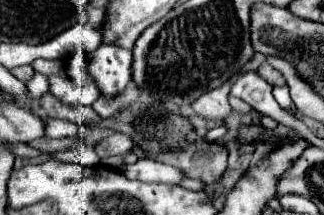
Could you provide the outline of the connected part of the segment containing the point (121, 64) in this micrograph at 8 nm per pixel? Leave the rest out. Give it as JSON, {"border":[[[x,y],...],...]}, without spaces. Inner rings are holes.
{"border":[[[100,45],[96,51],[87,54],[87,63],[86,71],[98,85],[102,97],[118,97],[130,83],[132,51]]]}

